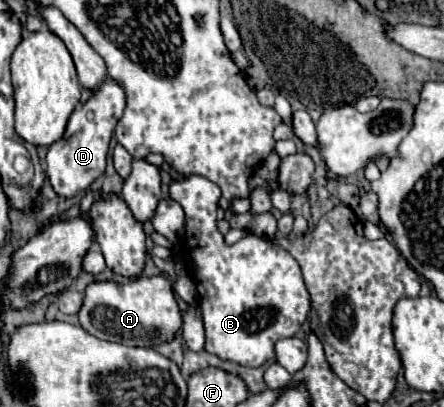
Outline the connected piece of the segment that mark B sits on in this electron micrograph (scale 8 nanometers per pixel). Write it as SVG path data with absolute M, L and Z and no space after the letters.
M191 175L173 181L169 193L183 207L185 233L195 241L195 245L189 245L189 263L205 323L205 351L247 367L273 363L275 341L293 337L311 309L299 263L269 239L251 233L233 245L225 245L215 217L221 189L205 177Z

